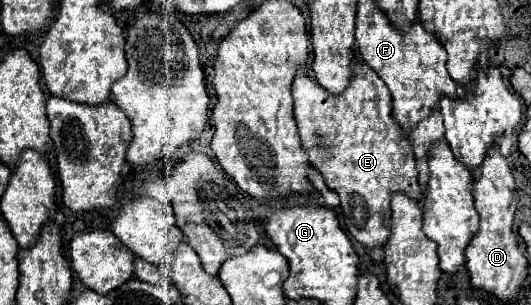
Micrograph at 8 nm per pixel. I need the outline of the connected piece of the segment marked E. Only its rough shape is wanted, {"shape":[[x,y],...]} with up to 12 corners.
{"shape":[[358,56],[344,92],[302,66],[294,118],[310,164],[366,248],[394,190],[422,198],[388,86]]}

